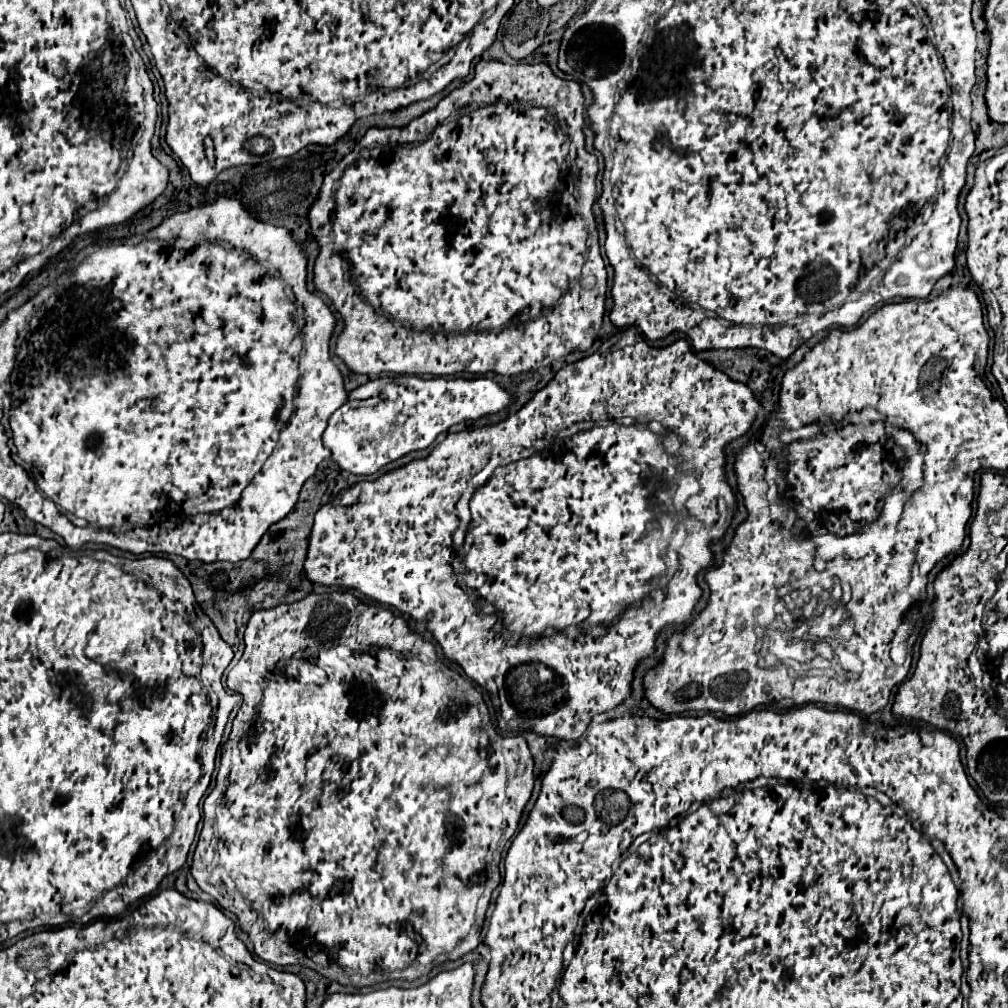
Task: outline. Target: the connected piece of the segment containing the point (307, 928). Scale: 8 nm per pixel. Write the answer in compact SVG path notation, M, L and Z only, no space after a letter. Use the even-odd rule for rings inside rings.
M310 594L294 604L258 610L246 626L244 642L246 650L240 662L232 666L226 676L228 688L242 694L242 706L232 722L230 738L222 746L222 764L216 786L204 800L204 826L192 860L192 876L198 886L208 892L220 908L236 914L240 928L250 936L254 950L262 960L280 966L308 966L338 984L362 988L390 978L414 980L426 976L434 966L460 958L476 948L480 944L478 938L490 904L490 892L500 884L500 872L494 868L494 876L490 876L490 868L500 862L498 854L516 832L534 786L534 762L526 740L502 738L494 730L486 732L490 720L480 690L476 690L470 680L464 680L460 674L444 666L436 656L434 646L414 634L404 618L386 608L368 606L352 594ZM400 968L408 970L408 976L386 976Z

